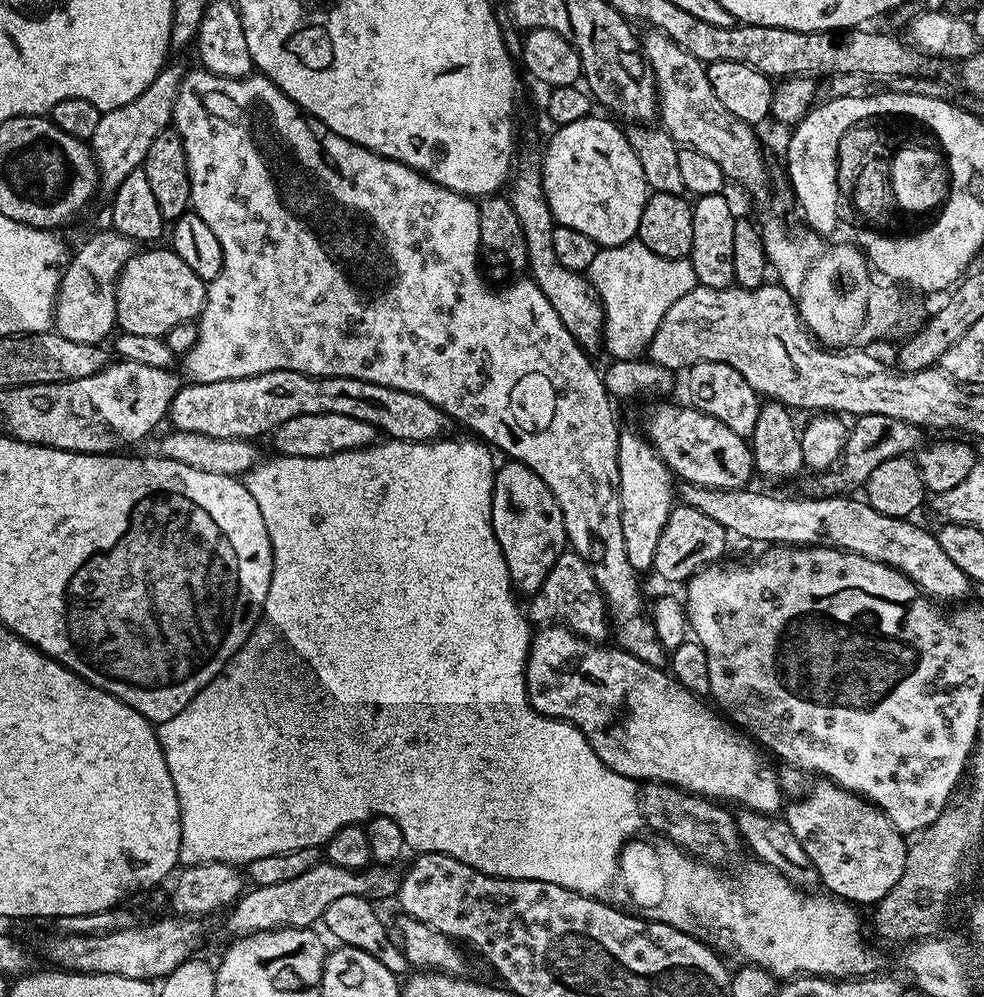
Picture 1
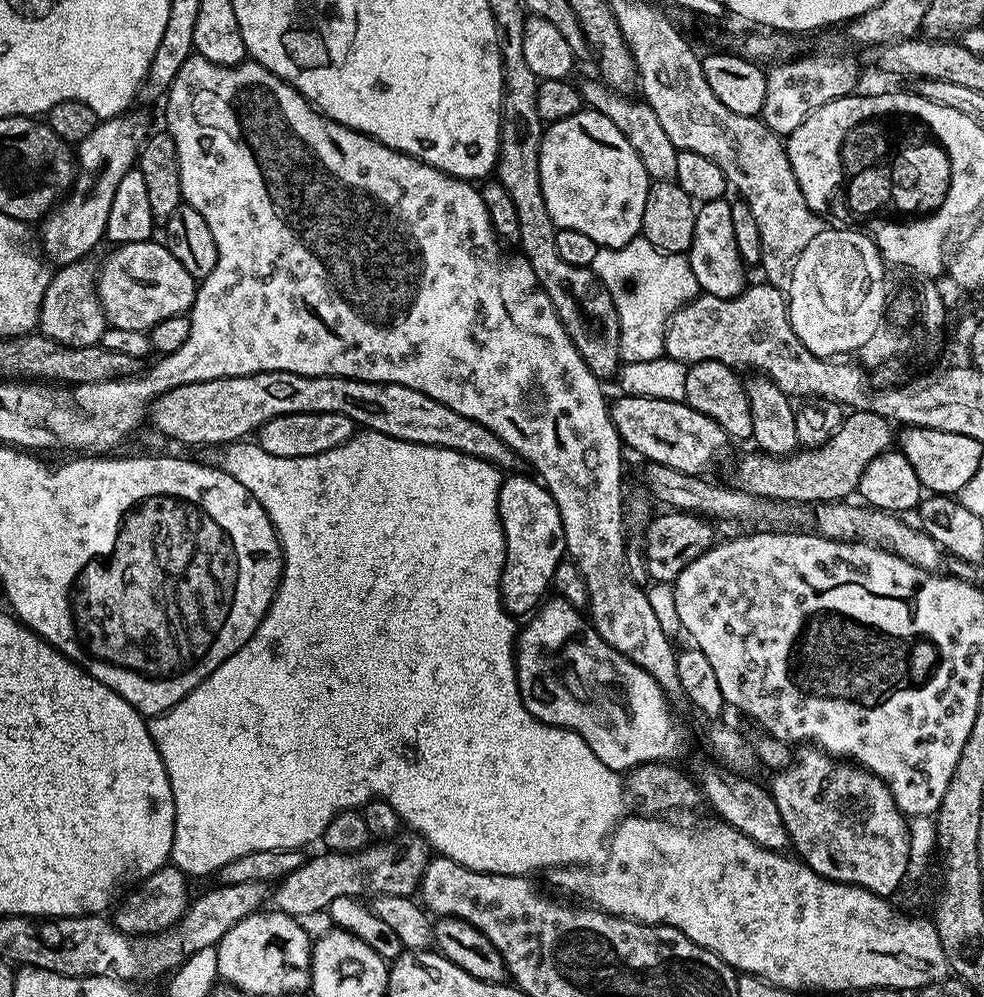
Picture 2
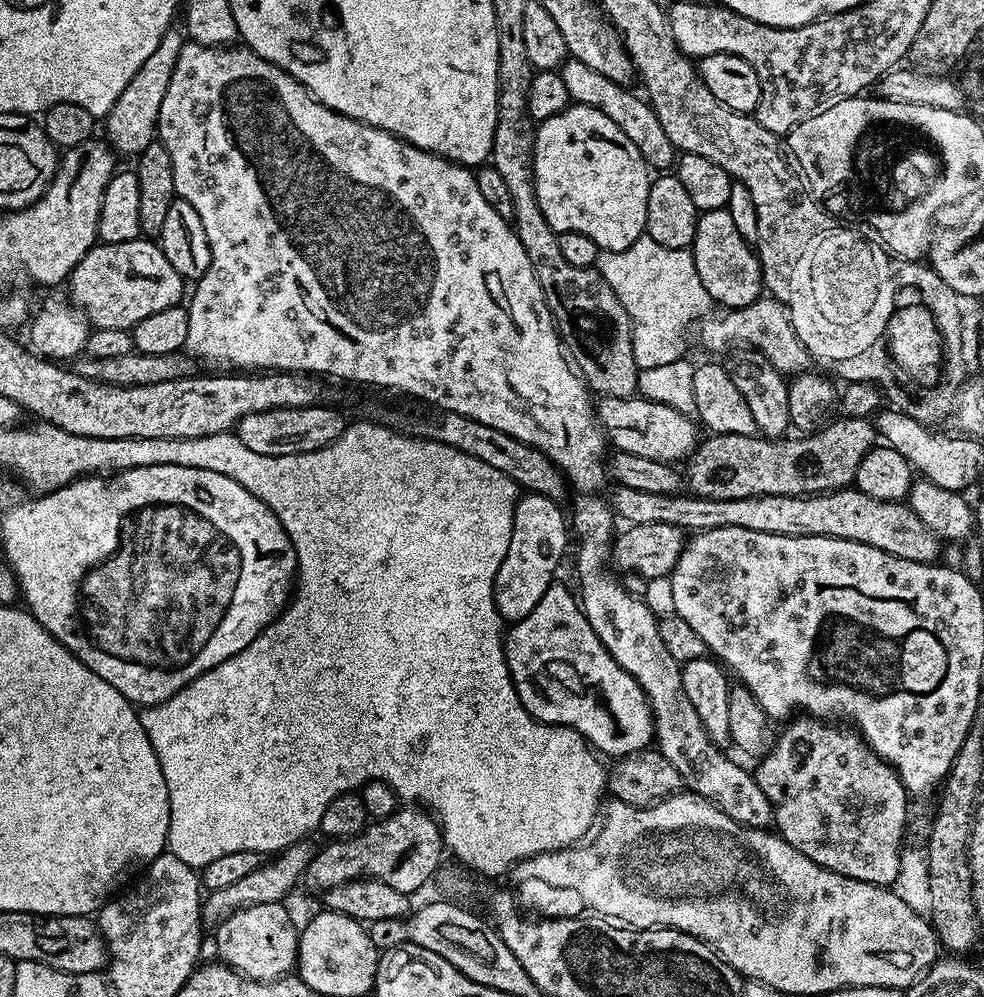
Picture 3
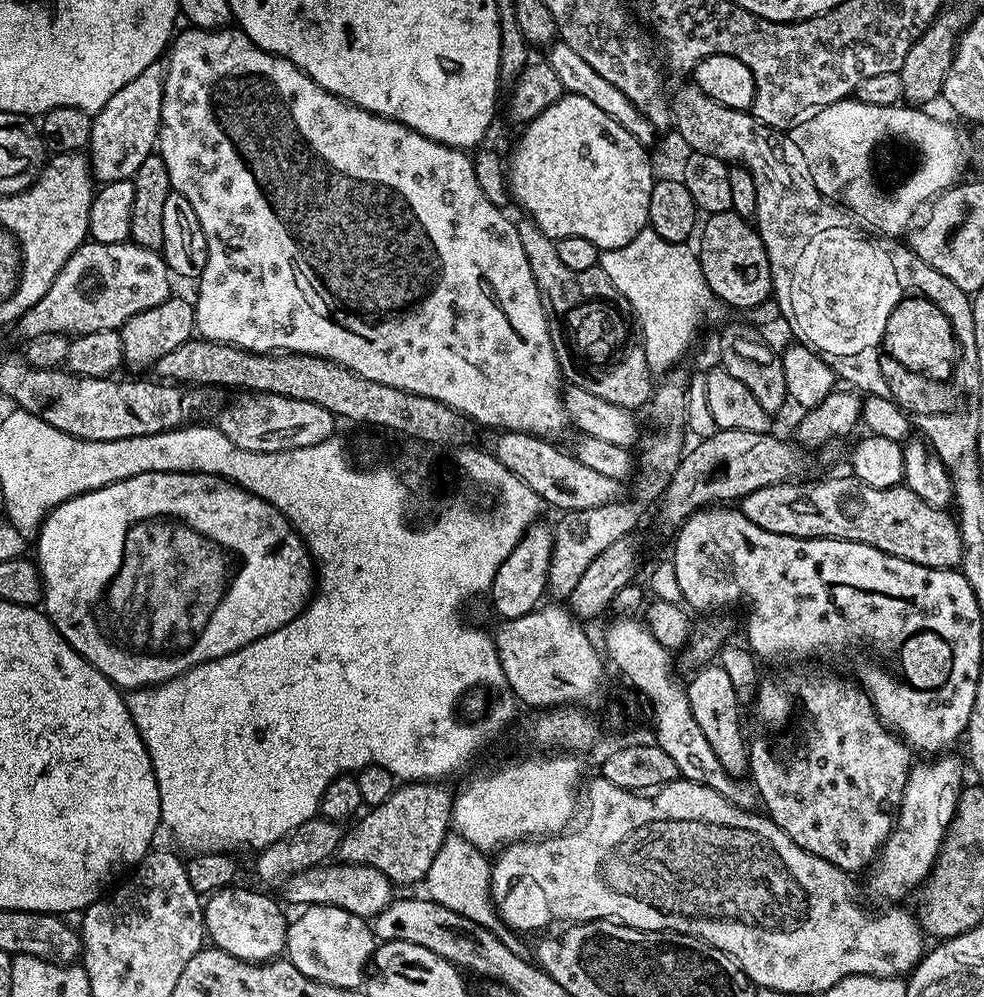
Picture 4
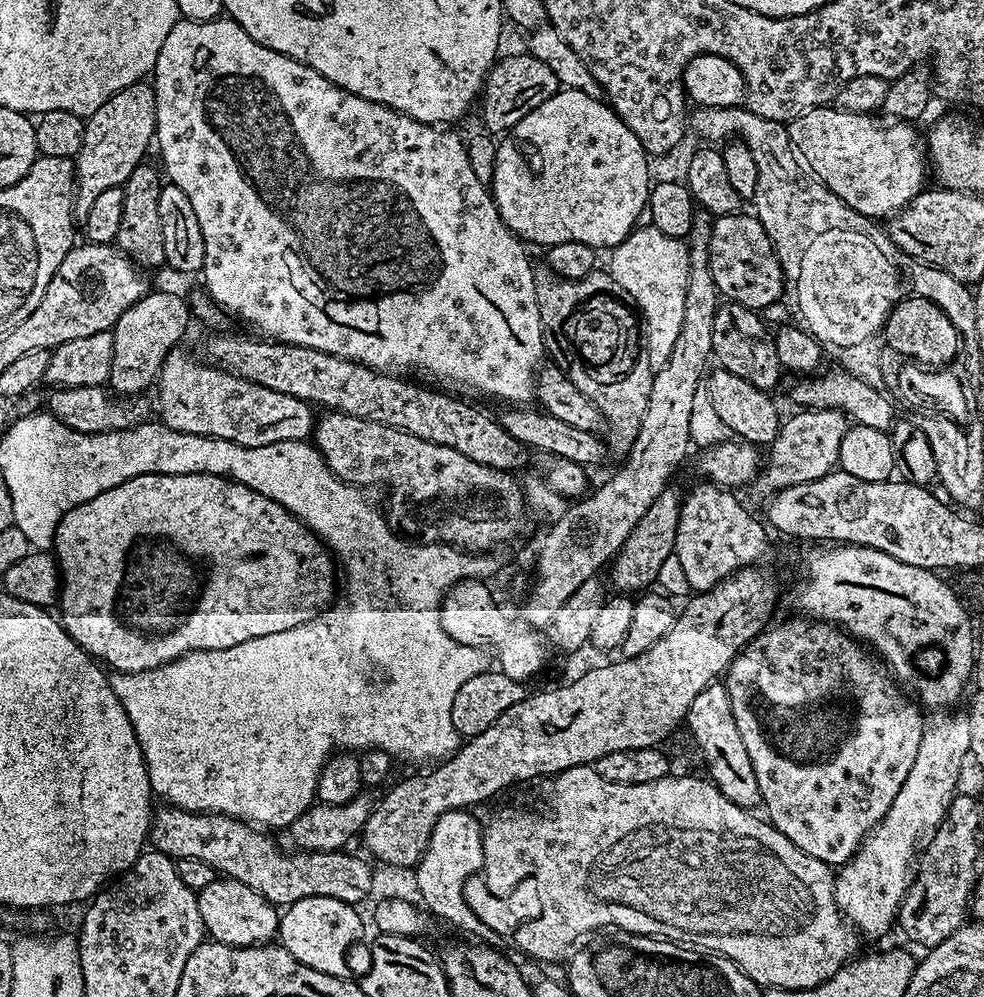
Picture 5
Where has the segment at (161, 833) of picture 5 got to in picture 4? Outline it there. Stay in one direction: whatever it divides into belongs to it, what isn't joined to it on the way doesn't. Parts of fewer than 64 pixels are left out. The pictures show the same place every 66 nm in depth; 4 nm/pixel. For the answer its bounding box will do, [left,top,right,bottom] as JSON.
[282,862,394,918]

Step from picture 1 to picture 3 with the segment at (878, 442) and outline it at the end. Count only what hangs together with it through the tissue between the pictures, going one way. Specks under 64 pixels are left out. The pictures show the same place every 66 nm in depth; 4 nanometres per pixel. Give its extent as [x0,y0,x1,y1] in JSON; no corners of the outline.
[686,415,878,500]

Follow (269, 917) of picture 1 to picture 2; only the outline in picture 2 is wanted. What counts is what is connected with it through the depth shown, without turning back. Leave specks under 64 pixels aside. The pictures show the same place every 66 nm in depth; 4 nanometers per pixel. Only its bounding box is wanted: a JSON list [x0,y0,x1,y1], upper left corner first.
[270,830,430,918]

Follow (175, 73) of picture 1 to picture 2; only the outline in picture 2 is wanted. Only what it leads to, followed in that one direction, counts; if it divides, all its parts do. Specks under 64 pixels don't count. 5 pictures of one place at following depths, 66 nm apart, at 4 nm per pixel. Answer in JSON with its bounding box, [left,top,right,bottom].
[39,110,150,266]

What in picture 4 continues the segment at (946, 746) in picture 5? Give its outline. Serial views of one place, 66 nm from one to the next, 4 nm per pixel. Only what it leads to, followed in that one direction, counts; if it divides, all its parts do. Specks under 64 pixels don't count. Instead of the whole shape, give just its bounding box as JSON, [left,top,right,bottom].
[867,754,965,902]

